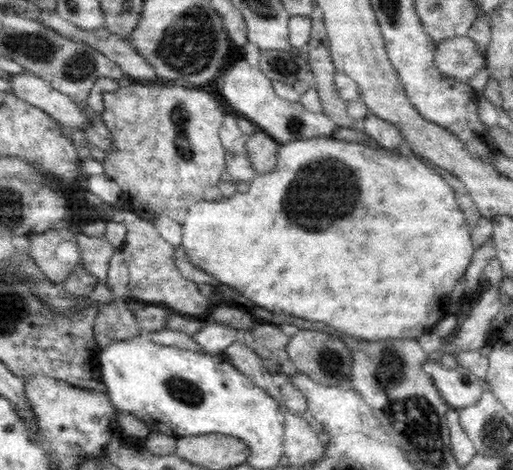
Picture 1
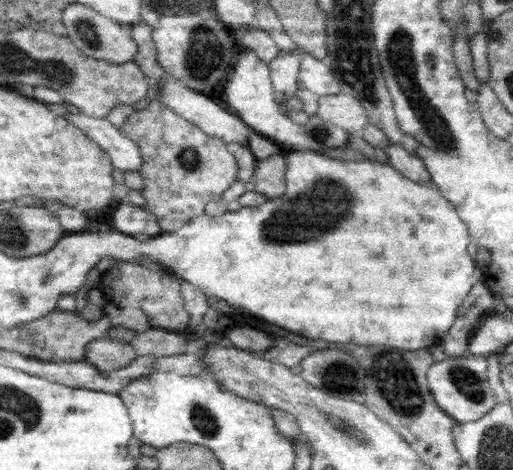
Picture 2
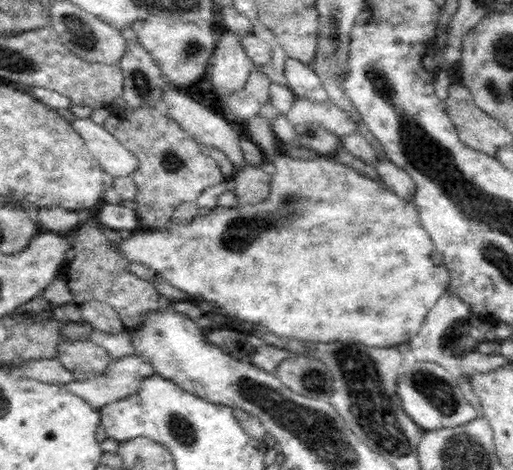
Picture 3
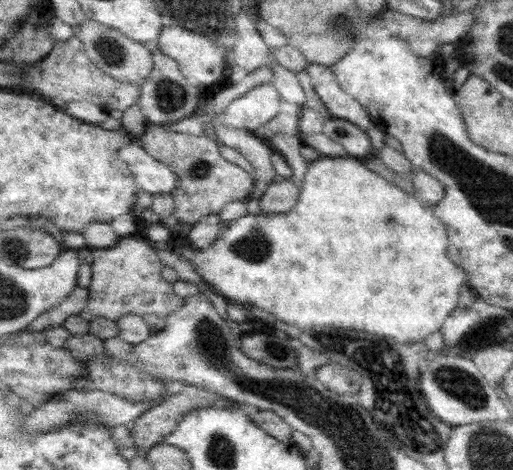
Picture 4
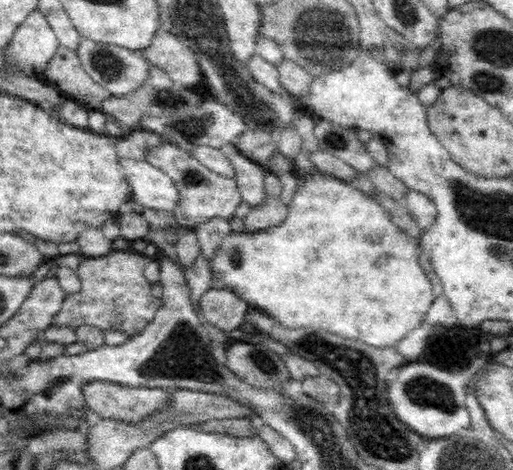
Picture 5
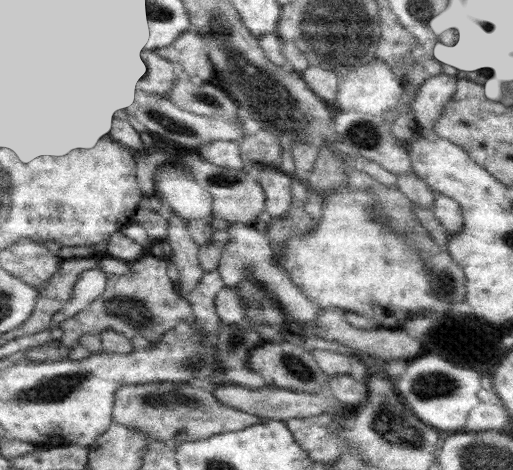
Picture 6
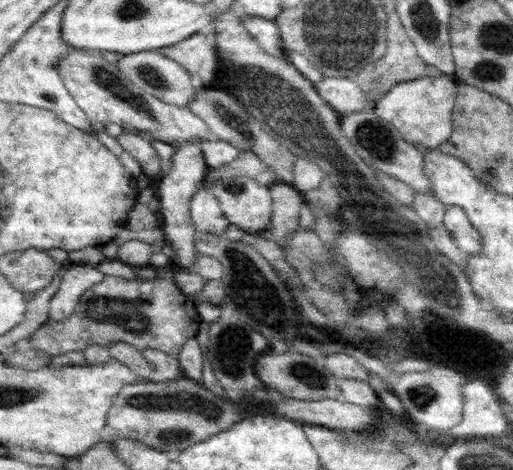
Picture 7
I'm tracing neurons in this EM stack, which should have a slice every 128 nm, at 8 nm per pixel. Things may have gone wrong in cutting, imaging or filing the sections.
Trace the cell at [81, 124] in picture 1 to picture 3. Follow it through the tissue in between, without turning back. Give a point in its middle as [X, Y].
[117, 161]

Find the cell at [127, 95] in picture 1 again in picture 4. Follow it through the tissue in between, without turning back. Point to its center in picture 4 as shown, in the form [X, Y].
[208, 182]

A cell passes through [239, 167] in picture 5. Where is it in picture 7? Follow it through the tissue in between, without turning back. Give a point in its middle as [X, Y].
[286, 208]

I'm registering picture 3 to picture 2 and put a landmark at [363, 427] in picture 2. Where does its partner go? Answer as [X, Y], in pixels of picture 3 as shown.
[331, 429]

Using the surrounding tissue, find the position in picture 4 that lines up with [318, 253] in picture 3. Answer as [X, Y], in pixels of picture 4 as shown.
[343, 252]

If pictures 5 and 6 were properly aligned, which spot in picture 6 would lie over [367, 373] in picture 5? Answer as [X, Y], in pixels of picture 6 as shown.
[388, 365]

